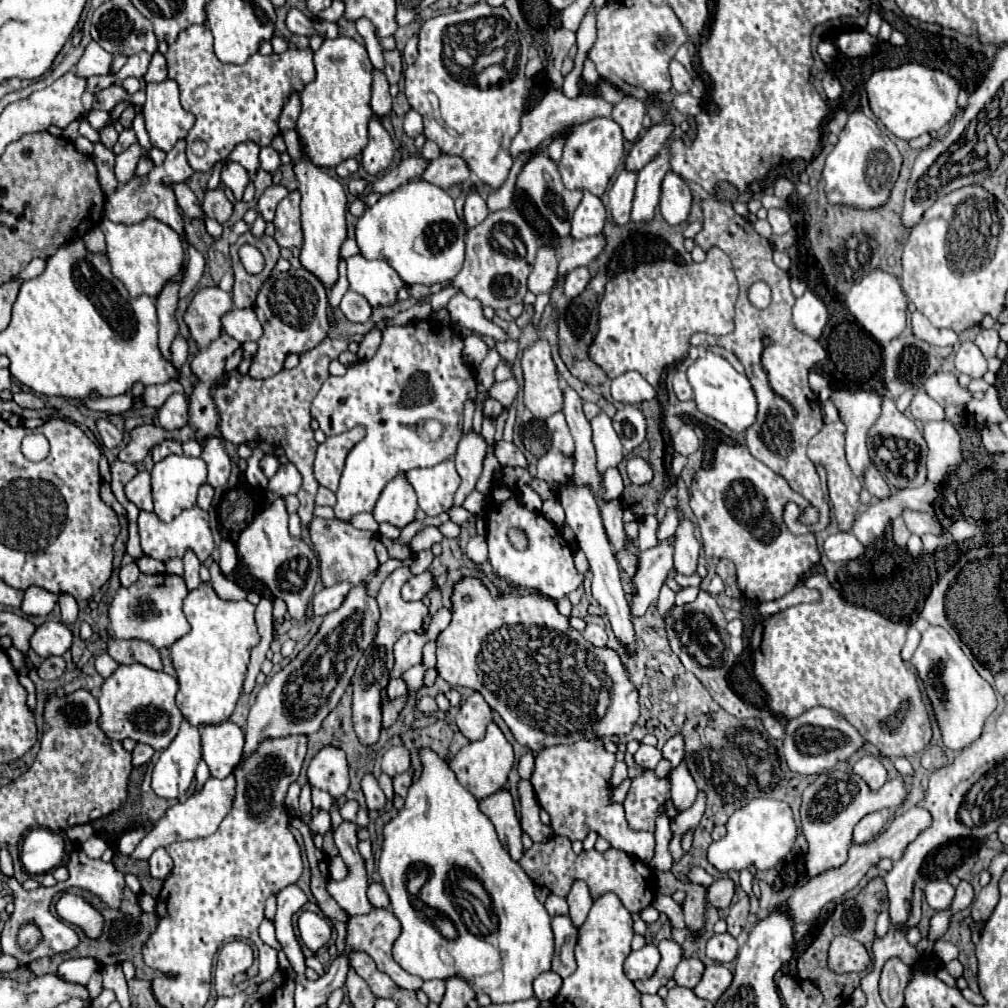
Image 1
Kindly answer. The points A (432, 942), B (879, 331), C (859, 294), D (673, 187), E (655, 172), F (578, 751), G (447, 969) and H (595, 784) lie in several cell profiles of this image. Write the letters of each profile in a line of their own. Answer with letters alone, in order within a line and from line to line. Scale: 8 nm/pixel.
A G
B C
D
E
F H

